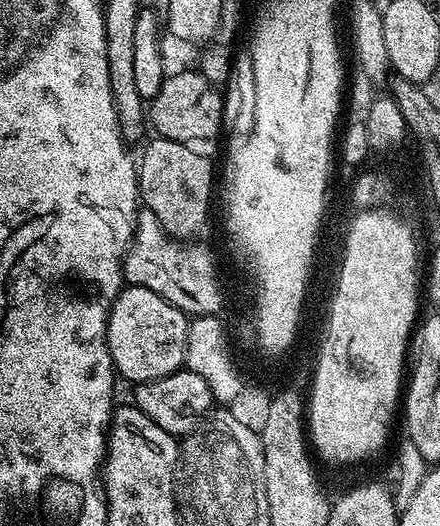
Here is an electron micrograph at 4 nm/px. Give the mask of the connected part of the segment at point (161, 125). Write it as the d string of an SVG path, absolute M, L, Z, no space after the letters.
M199 69L184 70L181 74L169 73L158 92L147 103L146 118L159 137L201 144L207 138L214 137L220 130L220 122L222 126L225 121L224 100L221 91L212 88Z

